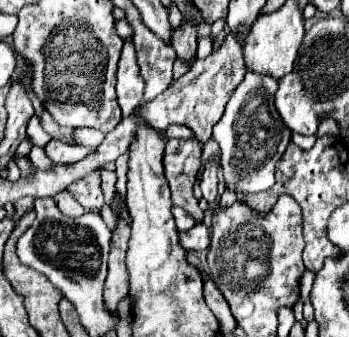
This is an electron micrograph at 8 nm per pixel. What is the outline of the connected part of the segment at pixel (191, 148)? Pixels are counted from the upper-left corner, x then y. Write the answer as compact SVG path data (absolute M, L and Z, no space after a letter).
M196 138L171 139L165 145L165 177L173 193L173 205L183 207L195 221L203 219L203 211L193 197L193 185L202 165L203 144Z

